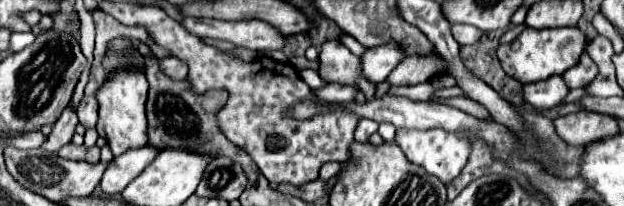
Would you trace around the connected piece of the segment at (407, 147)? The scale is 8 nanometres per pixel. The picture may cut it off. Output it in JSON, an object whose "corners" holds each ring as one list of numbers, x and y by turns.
{"corners":[[397,130,395,142,401,146,403,154,409,162,423,166,429,174,441,178,443,184,449,184,453,178,459,176,459,172,465,168,469,158,469,140,463,134,447,134,445,130]]}

